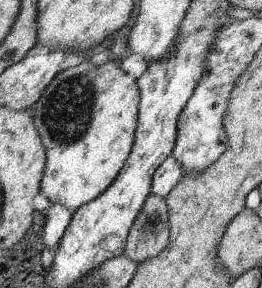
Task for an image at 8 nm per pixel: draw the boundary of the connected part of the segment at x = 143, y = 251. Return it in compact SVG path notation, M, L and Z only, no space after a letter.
M151 192L142 213L135 218L124 254L137 264L157 258L170 241L170 210L166 200Z

